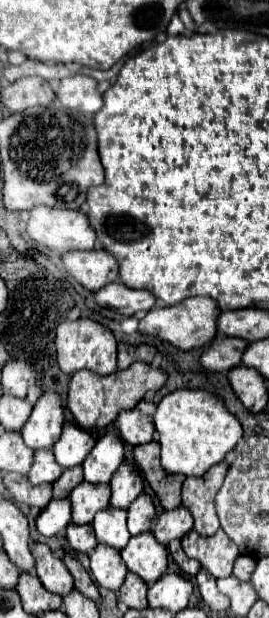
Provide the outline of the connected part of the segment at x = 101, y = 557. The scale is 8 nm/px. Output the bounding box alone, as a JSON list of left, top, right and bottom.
[89,544,127,590]

